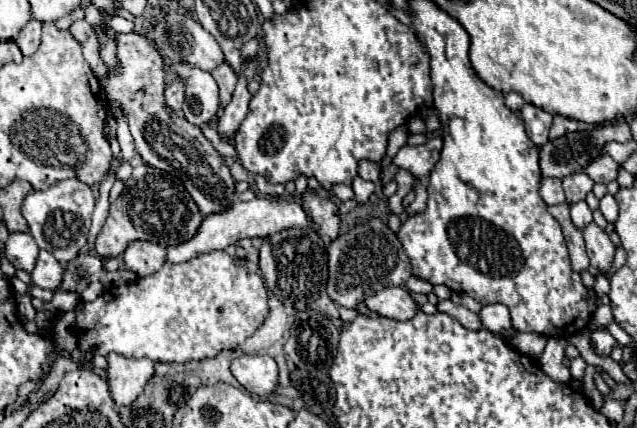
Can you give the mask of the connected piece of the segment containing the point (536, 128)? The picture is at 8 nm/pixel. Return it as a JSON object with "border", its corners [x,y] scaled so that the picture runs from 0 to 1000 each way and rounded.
{"border":[[[823,243],[816,266],[819,266],[819,280],[823,280],[823,294],[826,294],[832,327],[841,341],[857,336],[860,332],[860,304],[867,294],[867,266],[854,262],[851,252],[841,252],[835,243]]]}

